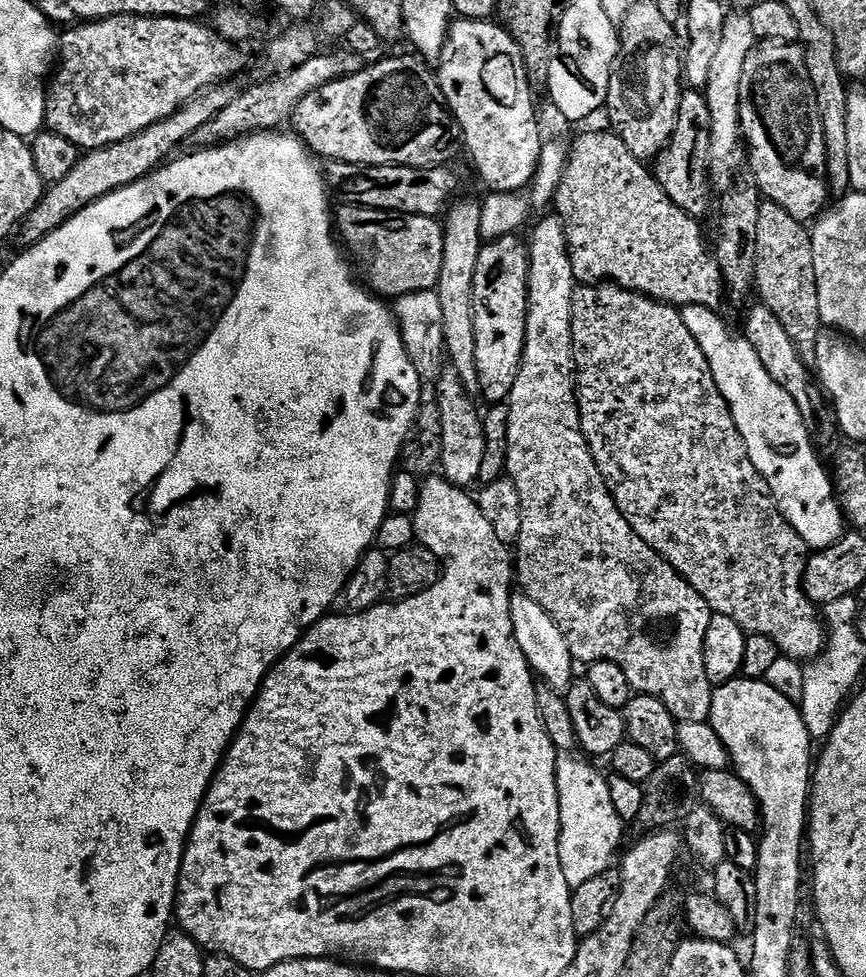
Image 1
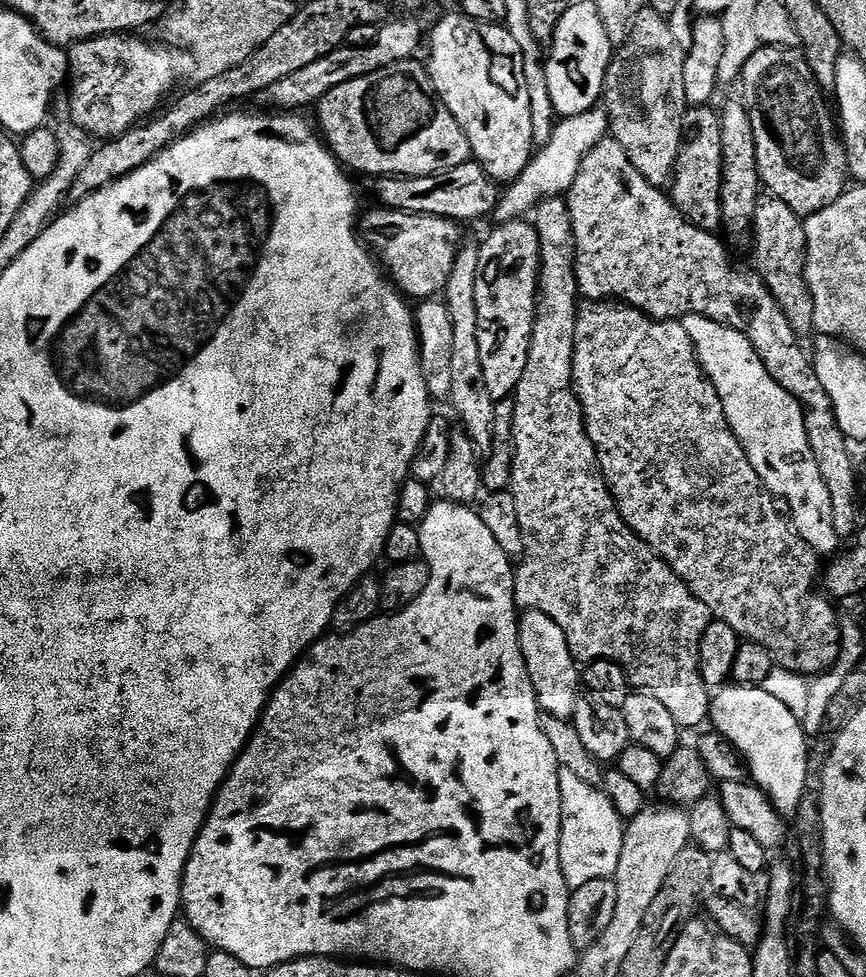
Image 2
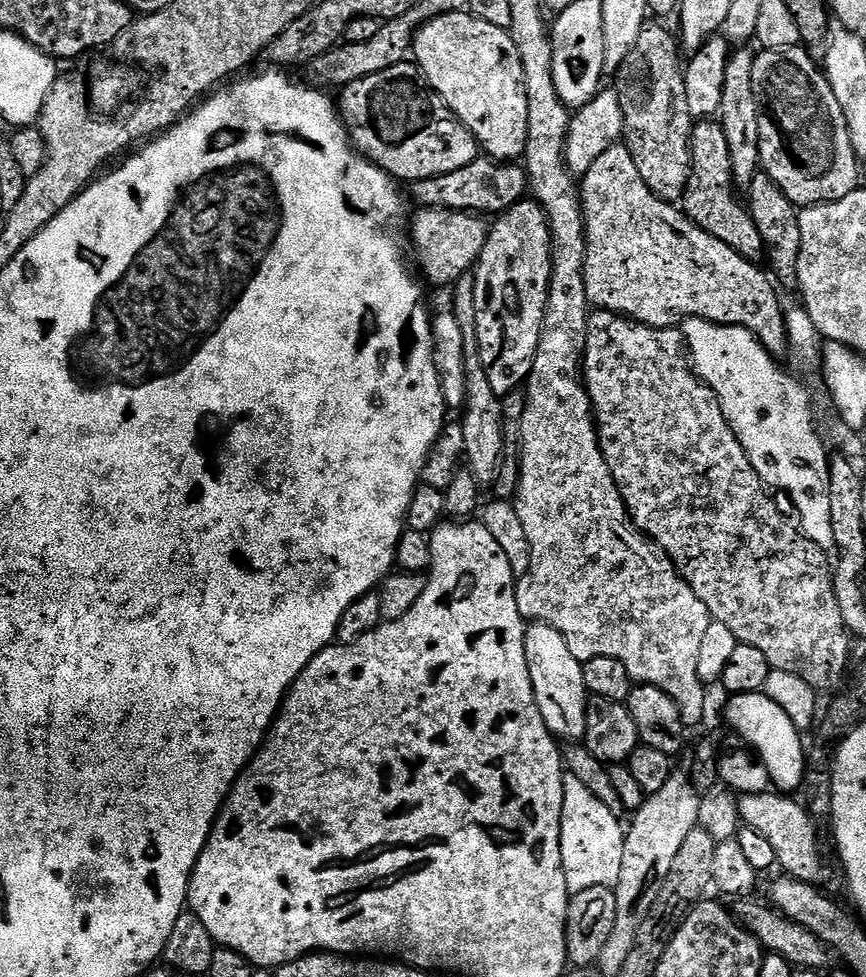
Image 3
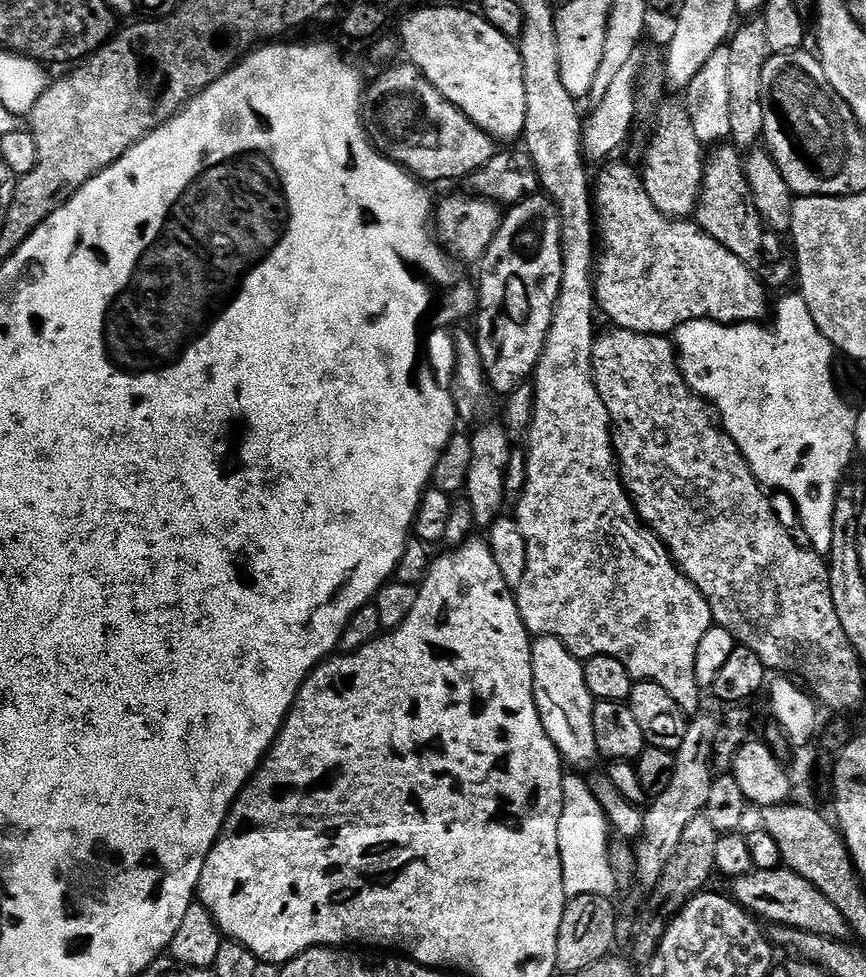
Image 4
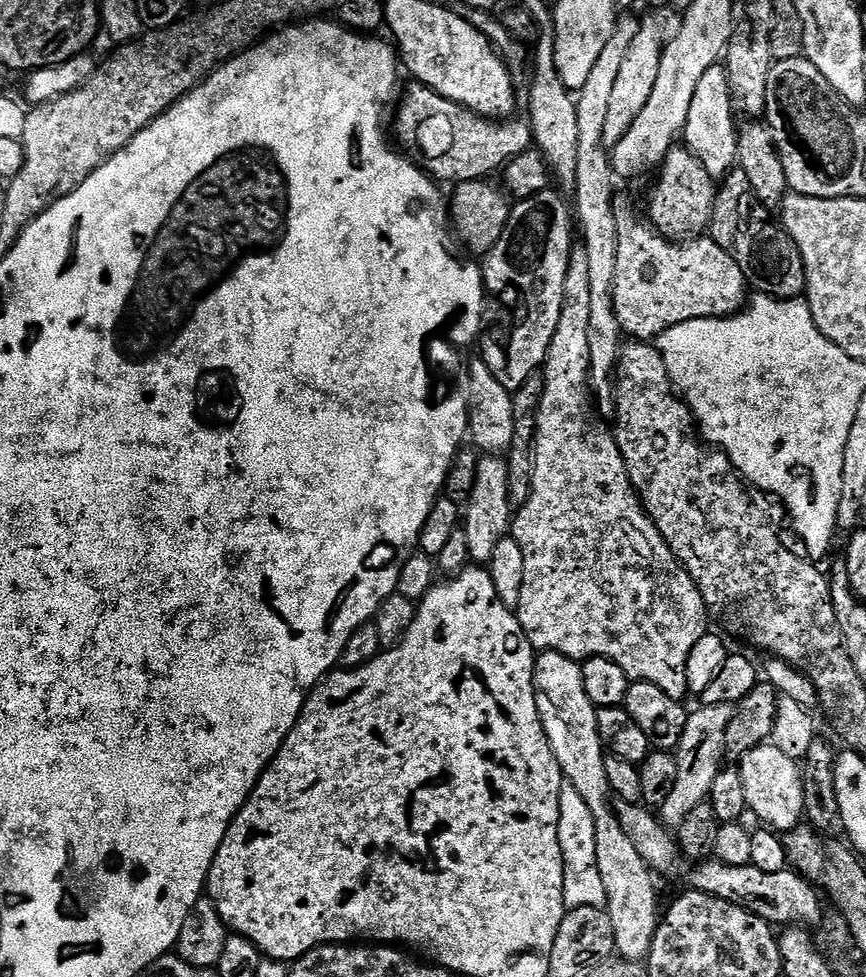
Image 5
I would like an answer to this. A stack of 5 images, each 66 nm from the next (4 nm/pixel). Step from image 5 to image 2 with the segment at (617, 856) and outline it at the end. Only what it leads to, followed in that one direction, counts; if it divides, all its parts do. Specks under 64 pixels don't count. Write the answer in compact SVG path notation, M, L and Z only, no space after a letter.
M531 610L525 611L519 621L520 649L536 691L536 700L547 715L571 720L576 699L582 694L582 672L566 642L566 634L562 634L562 626L546 618L546 614Z

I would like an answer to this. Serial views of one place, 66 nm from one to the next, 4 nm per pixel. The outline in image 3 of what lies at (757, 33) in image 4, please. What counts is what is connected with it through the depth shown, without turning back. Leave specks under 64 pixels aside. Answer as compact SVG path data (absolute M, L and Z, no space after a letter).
M748 46L740 48L731 53L726 66L726 82L722 82L722 106L718 113L718 122L726 134L726 143L730 146L730 166L732 167L732 183L737 189L746 190L750 182L754 182L757 172L761 171L760 166L760 135L758 134L758 102L754 98L754 84L752 82L752 71L757 58L755 51L751 52Z

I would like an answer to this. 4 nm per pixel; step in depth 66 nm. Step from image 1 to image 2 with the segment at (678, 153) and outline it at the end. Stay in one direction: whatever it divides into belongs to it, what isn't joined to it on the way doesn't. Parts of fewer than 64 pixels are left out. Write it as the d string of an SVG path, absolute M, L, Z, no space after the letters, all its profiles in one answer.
M696 106L690 112L690 131L680 148L676 170L672 174L670 199L676 209L694 226L713 234L722 228L722 126L720 112L712 106Z

